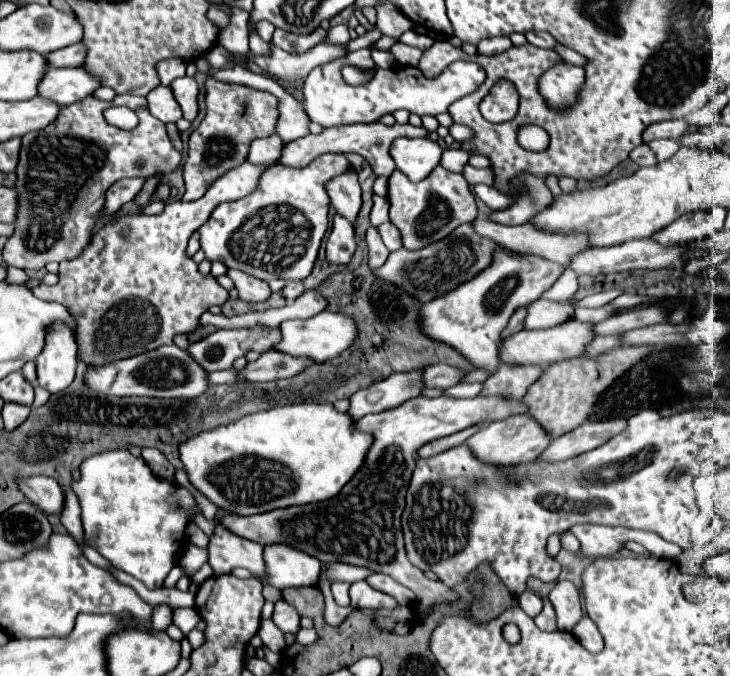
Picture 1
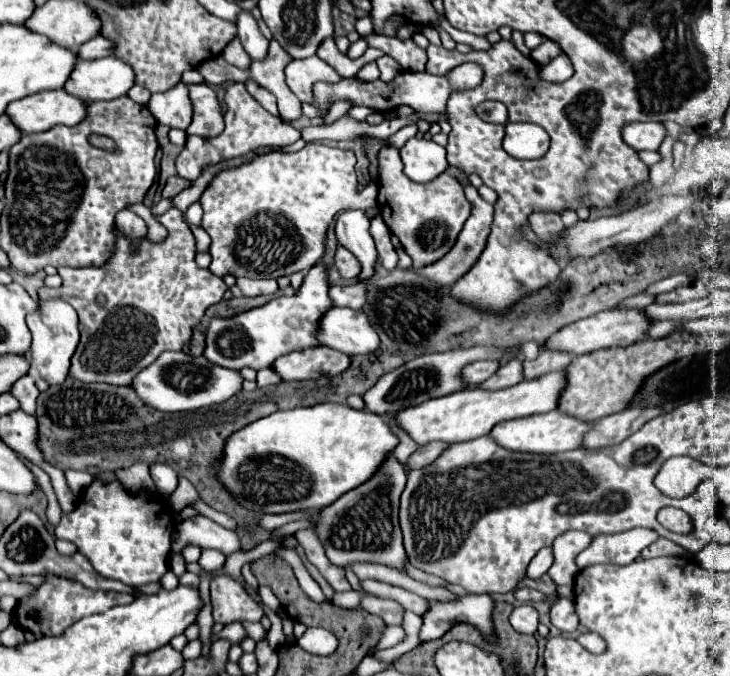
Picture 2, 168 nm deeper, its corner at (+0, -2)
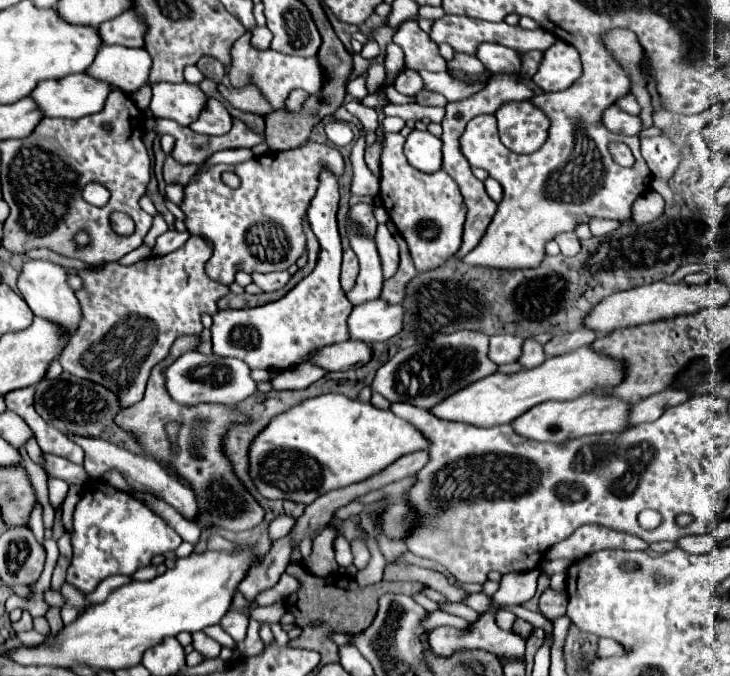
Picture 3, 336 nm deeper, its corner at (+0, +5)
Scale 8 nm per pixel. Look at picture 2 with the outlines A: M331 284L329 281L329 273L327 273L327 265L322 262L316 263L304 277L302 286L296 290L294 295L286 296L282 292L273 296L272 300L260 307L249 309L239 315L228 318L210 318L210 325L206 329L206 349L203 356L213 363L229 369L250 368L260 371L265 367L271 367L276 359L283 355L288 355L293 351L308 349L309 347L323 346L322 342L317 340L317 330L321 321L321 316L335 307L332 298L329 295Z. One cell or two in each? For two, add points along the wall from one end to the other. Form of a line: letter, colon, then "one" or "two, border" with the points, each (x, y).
A: one

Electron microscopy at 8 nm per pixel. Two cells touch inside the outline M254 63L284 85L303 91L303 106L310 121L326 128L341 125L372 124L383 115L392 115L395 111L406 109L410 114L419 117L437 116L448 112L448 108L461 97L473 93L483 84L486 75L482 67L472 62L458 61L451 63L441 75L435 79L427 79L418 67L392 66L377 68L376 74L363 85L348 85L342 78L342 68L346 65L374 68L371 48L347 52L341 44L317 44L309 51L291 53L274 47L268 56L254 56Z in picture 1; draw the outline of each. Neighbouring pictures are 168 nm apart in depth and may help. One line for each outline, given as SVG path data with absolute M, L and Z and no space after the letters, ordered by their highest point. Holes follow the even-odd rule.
M317 44L309 51L291 53L274 47L268 56L254 56L254 63L284 85L303 91L303 84L311 69L347 55L347 50L341 44Z
M371 48L347 52L344 57L314 67L303 84L302 104L305 113L310 121L321 125L324 129L356 123L372 124L379 121L383 115L392 115L400 109L406 109L408 113L419 117L447 113L452 103L476 91L486 78L482 67L472 62L451 63L435 79L427 79L418 67L395 65L387 69L377 68L370 82L353 87L342 78L342 68L346 65L374 68Z

